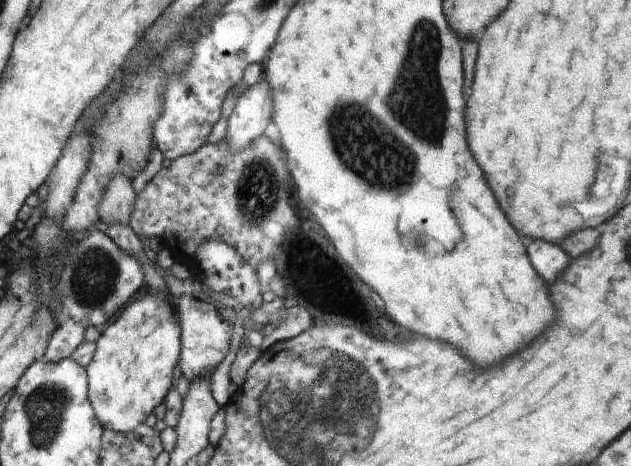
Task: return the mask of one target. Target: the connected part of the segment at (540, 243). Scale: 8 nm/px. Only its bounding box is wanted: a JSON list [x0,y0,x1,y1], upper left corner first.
[526,239,571,282]

